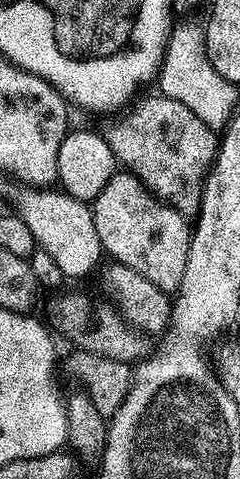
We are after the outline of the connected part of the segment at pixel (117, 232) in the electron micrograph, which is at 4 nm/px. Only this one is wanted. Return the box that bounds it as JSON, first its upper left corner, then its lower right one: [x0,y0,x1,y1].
[92,170,192,293]

